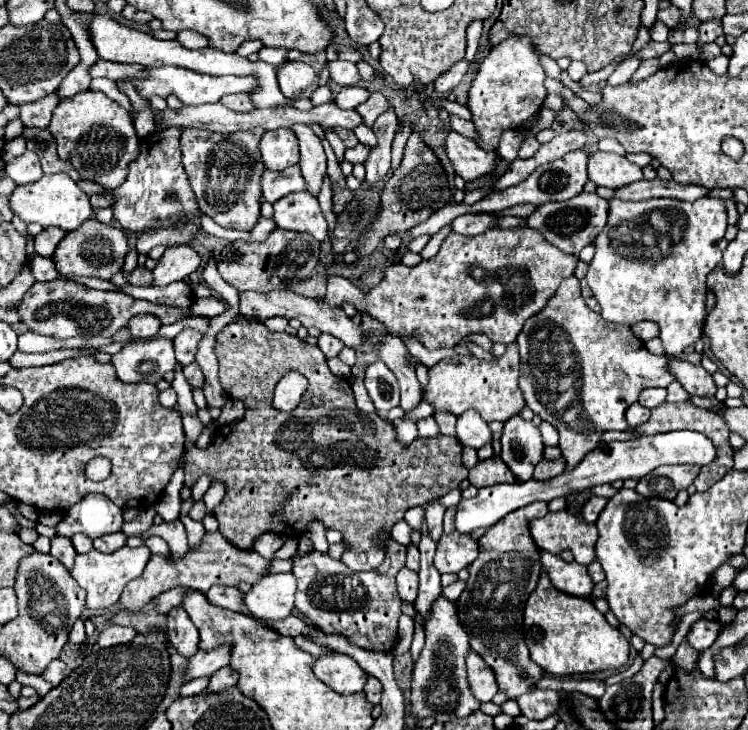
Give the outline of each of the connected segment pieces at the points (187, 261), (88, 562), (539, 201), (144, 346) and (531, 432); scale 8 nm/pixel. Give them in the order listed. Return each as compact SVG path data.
M172 246L166 248L164 256L158 260L156 268L152 270L154 282L152 286L168 286L172 282L180 282L198 270L202 258L190 246Z
M124 546L112 554L102 554L98 550L90 550L88 554L78 554L74 568L72 568L72 578L86 590L86 606L88 608L108 608L114 602L118 602L122 588L144 572L150 560L150 554L152 552L146 546L138 546L138 548Z
M576 150L566 154L564 158L558 158L554 162L542 164L538 166L522 184L514 185L505 190L496 190L490 196L482 198L476 204L454 204L454 212L456 216L460 214L478 214L478 212L499 212L504 208L510 208L520 204L534 204L534 206L542 206L546 202L556 202L556 200L568 200L576 194L582 192L584 184L588 182L588 174L586 174L586 162L588 162L588 154L584 150Z
M154 336L138 342L126 342L122 350L112 356L112 364L118 378L124 382L156 384L176 366L172 340Z
M512 416L504 422L504 434L500 442L500 458L504 460L504 464L508 464L516 480L524 482L532 478L534 466L542 460L544 450L540 430L532 422L522 420L520 416Z

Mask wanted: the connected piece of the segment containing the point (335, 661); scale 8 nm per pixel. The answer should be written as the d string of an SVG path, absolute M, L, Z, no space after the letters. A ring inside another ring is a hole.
M330 654L316 658L314 674L332 690L348 696L364 690L368 674L346 654Z

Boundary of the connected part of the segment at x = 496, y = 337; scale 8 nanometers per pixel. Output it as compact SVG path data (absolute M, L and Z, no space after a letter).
M524 224L510 230L486 230L478 236L450 232L434 258L422 260L414 268L388 266L382 282L368 294L362 294L344 276L328 276L324 300L332 306L350 302L380 320L390 334L414 336L428 350L454 348L472 332L486 334L492 342L510 344L524 322L546 306L560 282L574 274L576 264L576 256L560 252L540 232Z

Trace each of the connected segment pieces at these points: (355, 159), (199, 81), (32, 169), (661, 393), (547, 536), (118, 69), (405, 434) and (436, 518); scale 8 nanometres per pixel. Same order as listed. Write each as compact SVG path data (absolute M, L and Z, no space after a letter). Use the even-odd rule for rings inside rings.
M359 143L358 146L354 148L346 149L344 157L347 161L351 162L353 165L358 163L364 163L370 150L372 148L368 145Z
M162 66L162 68L150 68L146 80L136 80L130 78L130 82L136 86L142 98L150 98L152 94L160 94L162 98L174 94L182 100L186 106L198 106L198 104L214 104L226 94L236 94L236 92L252 92L256 88L256 76L208 76L208 74L198 74L186 68L178 66Z
M26 150L22 156L16 156L12 162L6 164L6 174L16 184L30 184L34 180L40 180L44 172L40 168L38 154L32 150Z
M646 388L646 390L642 390L638 402L652 410L652 408L660 406L664 400L666 400L666 388Z
M562 510L562 512L548 512L544 518L532 520L530 522L530 534L532 534L534 542L538 544L538 548L546 550L550 554L560 554L562 550L570 550L574 554L576 562L584 564L584 566L588 566L590 562L596 560L596 552L594 552L594 546L596 546L596 540L598 540L596 526L580 520L578 516L568 514L566 510Z
M98 60L92 68L90 68L90 76L98 78L110 78L110 80L122 80L128 76L144 76L146 68L138 66L138 64L116 64L116 62L106 62L106 60Z
M400 420L400 424L396 424L396 434L402 444L410 444L418 436L416 420Z
M432 500L424 506L424 510L426 510L426 522L430 528L430 536L438 540L442 536L442 518L444 518L446 508L440 504L440 500Z

